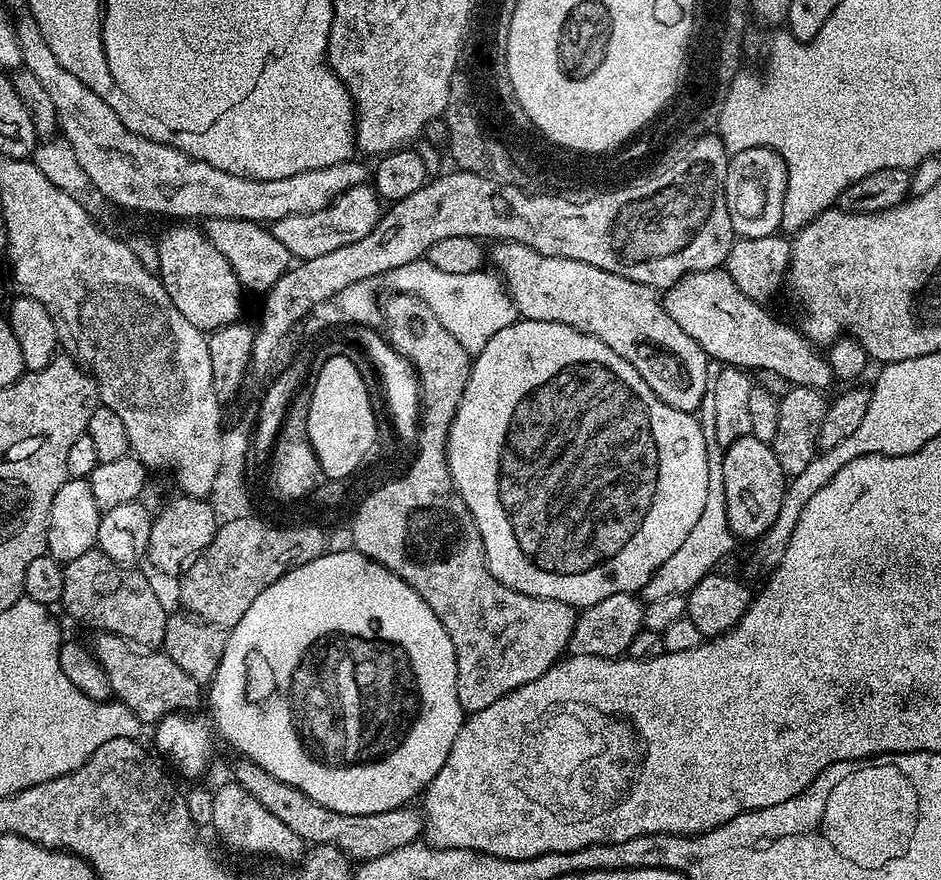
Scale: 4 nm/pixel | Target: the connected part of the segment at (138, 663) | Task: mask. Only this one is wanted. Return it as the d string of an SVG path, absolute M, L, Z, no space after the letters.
M96 632L94 638L96 641L91 641L90 647L102 670L106 670L106 676L110 678L112 696L119 703L125 704L145 725L155 725L167 716L191 713L191 708L199 706L202 686L197 680L190 678L190 674L186 674L182 666L177 666L163 650L137 650L131 640L109 632Z

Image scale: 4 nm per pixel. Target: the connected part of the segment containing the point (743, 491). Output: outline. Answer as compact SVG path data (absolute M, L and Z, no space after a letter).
M743 436L724 448L722 461L724 479L724 513L733 537L749 542L760 539L762 534L774 526L778 512L782 510L782 498L786 487L786 477L771 443L753 436Z

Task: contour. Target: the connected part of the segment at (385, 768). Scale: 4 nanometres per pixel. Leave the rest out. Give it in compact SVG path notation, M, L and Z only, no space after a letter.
M355 550L343 552L325 551L324 555L290 570L274 586L266 586L258 598L254 598L250 610L228 632L226 650L212 681L212 724L216 732L232 748L240 751L241 757L253 760L262 770L274 774L282 782L302 790L318 806L334 810L338 814L382 814L386 810L403 808L421 795L430 781L442 770L454 738L464 724L466 713L458 702L456 685L456 655L450 634L438 622L438 614L402 578L386 570L378 562L366 558Z

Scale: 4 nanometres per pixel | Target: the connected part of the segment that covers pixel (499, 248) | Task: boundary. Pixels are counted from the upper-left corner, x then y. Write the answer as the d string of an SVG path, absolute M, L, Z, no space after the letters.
M502 240L491 247L491 263L492 260L496 263L495 271L523 319L569 324L579 332L598 338L619 356L630 350L631 344L636 344L640 336L648 336L648 340L668 344L672 352L684 357L692 388L696 388L696 392L709 391L709 356L702 346L698 346L698 342L694 342L694 338L690 338L690 334L686 334L686 330L682 330L682 326L678 326L678 322L674 322L674 318L670 318L670 314L666 314L657 289L606 270L598 270L598 266L590 266L574 258L544 256L541 252L529 251L513 240Z

